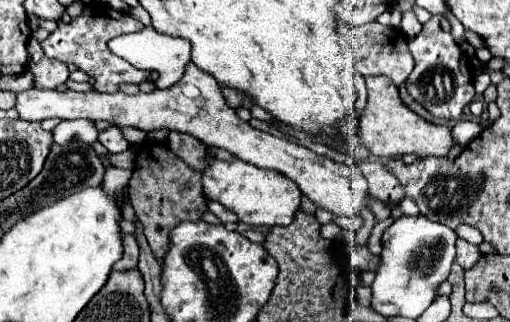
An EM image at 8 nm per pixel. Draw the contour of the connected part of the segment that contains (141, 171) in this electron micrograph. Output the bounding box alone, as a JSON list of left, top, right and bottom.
[129,140,207,262]

